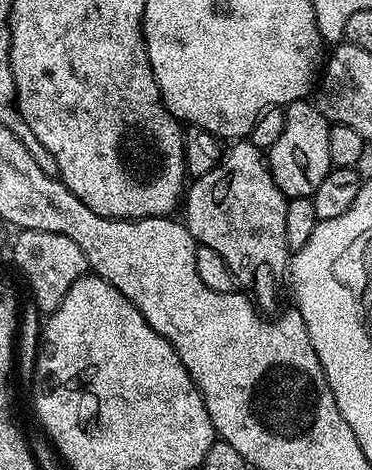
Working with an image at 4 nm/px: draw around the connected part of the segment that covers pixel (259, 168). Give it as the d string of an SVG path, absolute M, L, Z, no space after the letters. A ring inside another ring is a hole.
M248 140L235 141L231 146L234 147L231 150L229 147L223 153L222 161L216 168L212 168L212 172L204 172L204 176L195 178L189 183L184 194L184 210L186 206L184 221L195 242L199 246L213 248L224 259L224 264L228 264L235 283L243 291L253 295L257 305L266 311L277 304L277 294L281 292L282 286L284 290L284 279L290 269L292 252L284 236L288 199L276 184L276 180L272 180L268 158L263 151L255 148Z

